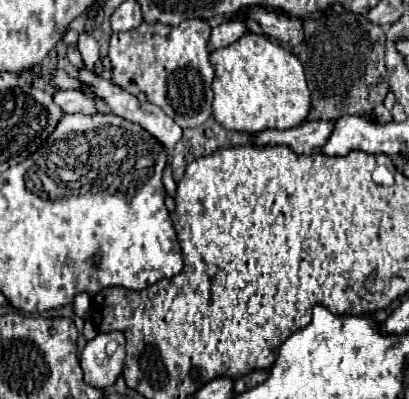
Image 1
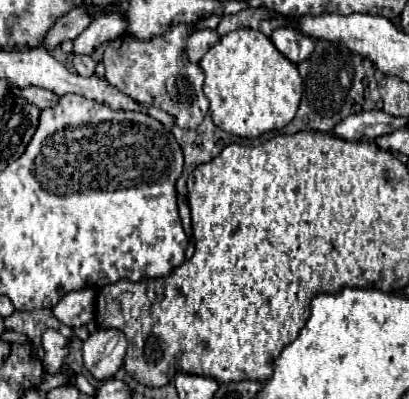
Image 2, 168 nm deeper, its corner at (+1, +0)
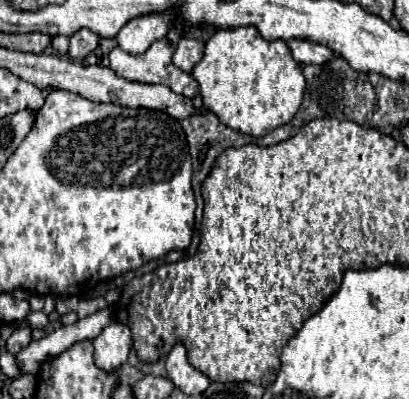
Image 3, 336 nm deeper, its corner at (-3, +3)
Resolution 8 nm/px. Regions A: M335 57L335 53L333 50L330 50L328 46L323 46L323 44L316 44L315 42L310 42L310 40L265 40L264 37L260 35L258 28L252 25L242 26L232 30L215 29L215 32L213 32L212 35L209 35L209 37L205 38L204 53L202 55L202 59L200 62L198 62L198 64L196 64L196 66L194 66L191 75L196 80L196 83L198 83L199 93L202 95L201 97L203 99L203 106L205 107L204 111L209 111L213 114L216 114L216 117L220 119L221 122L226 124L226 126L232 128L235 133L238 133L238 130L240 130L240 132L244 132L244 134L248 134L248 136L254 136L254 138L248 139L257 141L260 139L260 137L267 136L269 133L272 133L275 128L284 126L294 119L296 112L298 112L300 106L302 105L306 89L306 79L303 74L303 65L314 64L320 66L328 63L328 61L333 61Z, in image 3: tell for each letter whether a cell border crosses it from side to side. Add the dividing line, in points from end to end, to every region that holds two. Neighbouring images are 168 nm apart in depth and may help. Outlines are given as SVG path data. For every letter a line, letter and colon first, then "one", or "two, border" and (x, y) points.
A: two, border (287, 41), (291, 57), (302, 65)

